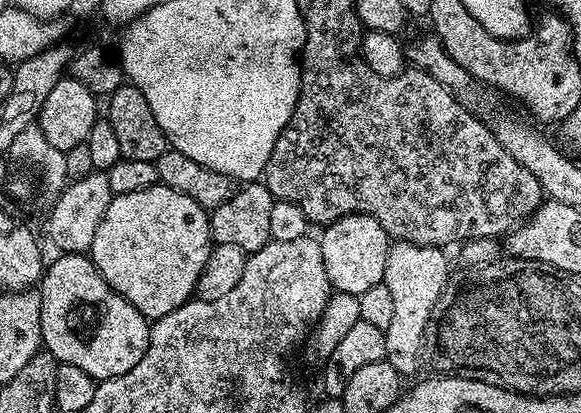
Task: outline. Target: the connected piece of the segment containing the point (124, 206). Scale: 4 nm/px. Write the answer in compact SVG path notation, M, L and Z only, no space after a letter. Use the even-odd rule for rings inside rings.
M158 182L147 190L113 197L88 255L103 279L152 322L171 314L196 293L199 274L214 247L209 212L199 202L191 202L187 194Z

